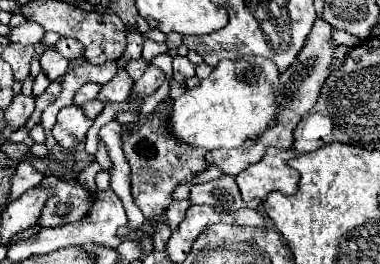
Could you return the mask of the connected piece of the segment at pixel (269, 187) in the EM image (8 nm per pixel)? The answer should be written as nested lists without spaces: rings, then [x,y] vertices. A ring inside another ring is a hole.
[[[270,149],[258,163],[240,171],[236,175],[236,183],[240,187],[242,199],[244,201],[260,199],[264,203],[268,193],[272,191],[294,195],[298,191],[300,173],[286,165],[286,161],[292,157],[294,157],[292,151]]]

